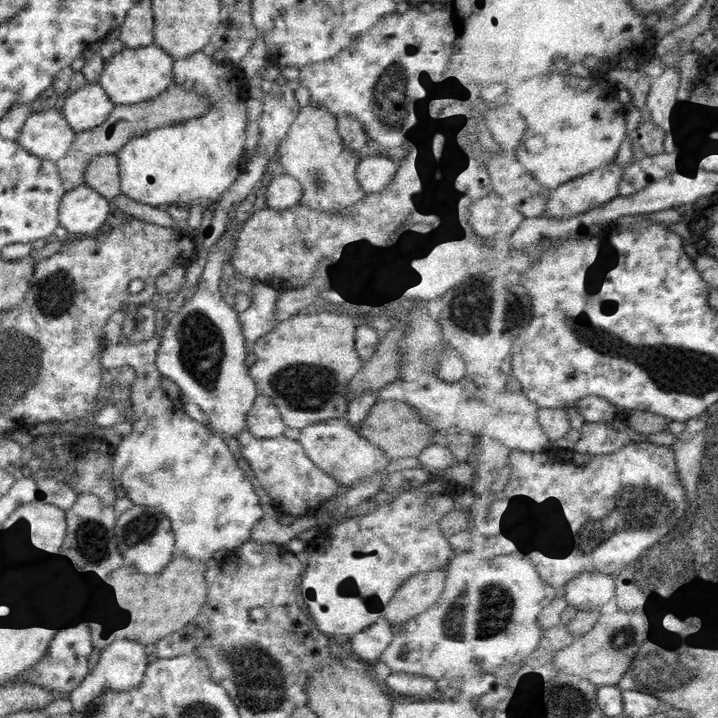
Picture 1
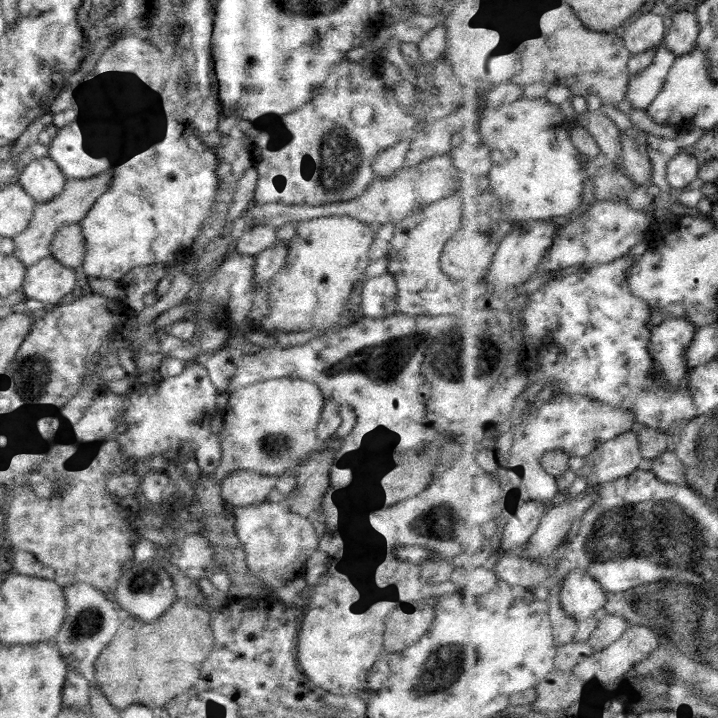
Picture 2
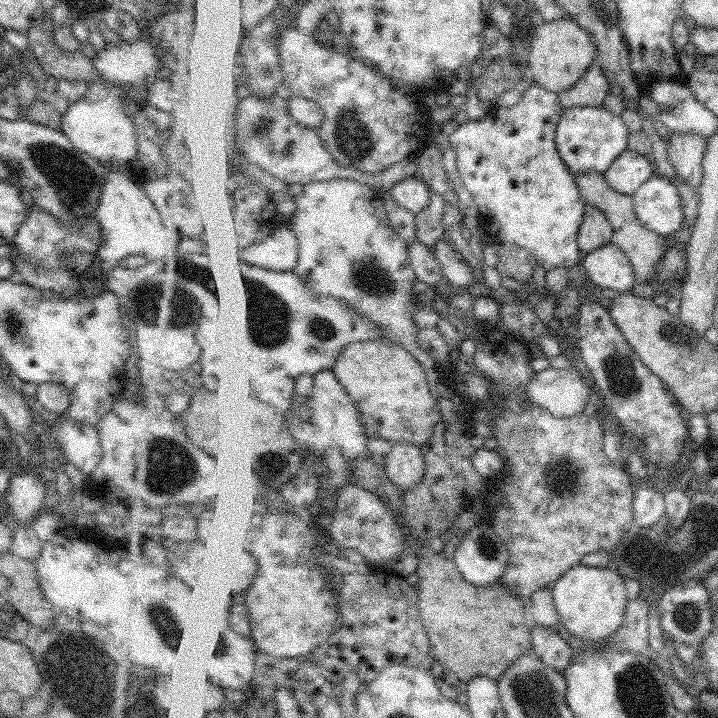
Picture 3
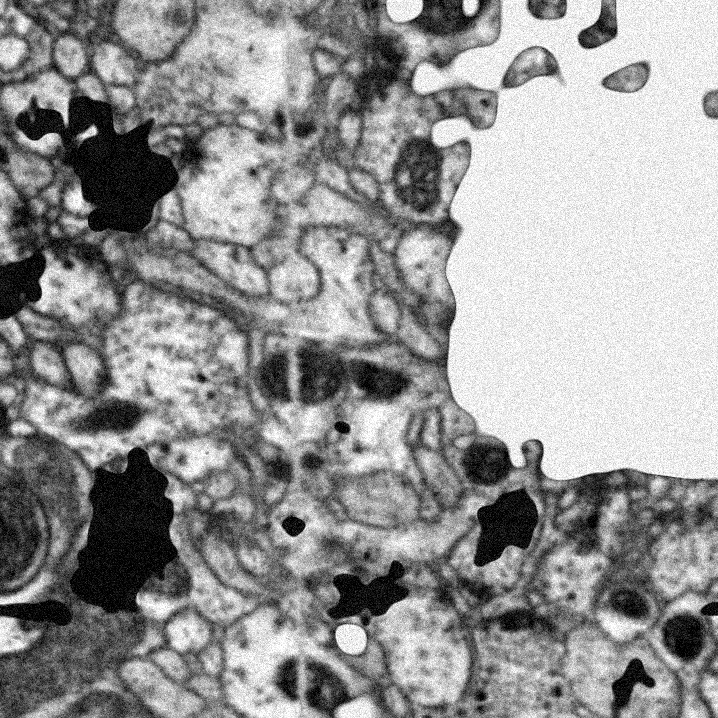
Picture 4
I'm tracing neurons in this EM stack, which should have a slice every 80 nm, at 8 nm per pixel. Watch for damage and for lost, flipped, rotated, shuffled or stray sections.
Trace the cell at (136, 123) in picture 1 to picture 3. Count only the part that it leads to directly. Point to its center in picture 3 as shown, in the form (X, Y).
(646, 248)

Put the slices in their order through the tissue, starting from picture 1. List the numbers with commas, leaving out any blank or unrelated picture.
1, 4, 2, 3

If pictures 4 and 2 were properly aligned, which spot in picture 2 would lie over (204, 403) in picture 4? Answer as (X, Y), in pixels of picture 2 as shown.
(560, 376)

